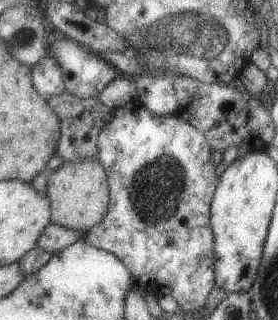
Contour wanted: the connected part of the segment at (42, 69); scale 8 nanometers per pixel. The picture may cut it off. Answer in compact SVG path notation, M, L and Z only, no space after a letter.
M47 54L32 66L35 88L43 97L62 95L66 90L65 72L58 59Z

